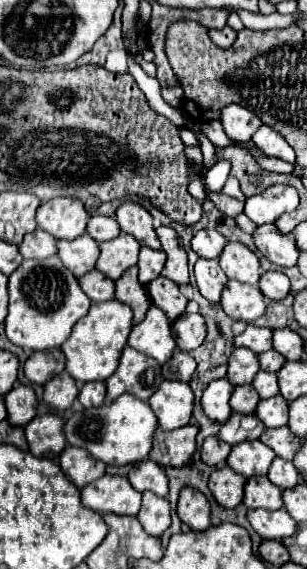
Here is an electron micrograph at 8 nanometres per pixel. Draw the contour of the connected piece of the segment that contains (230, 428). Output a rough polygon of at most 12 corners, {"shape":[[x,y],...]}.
{"shape":[[240,414],[224,422],[218,436],[230,446],[254,440],[254,432],[240,428]]}

